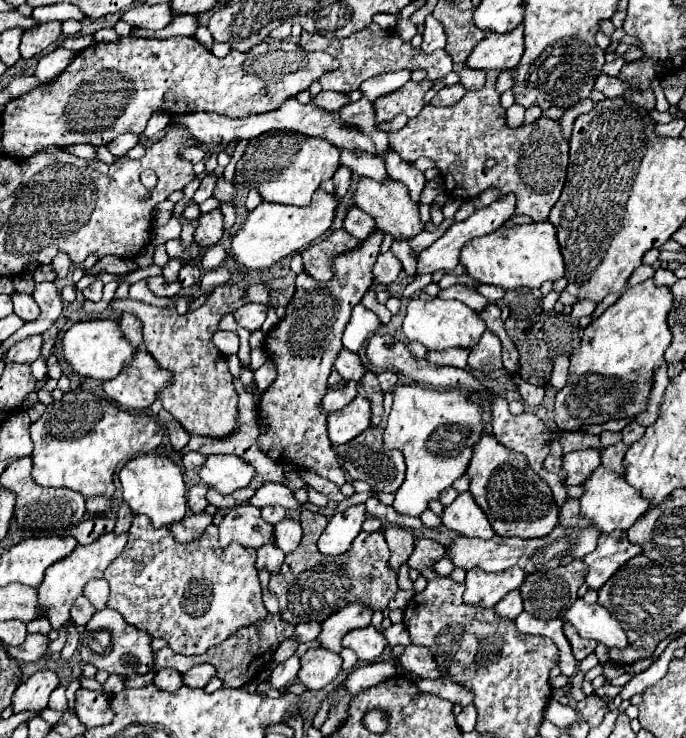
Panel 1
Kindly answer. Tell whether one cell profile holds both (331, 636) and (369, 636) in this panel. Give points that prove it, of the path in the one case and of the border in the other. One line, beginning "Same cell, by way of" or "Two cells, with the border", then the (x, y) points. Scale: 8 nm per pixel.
Two cells, with the border (343, 648), (341, 644), (342, 639), (350, 631), (362, 627), (368, 627), (368, 625), (371, 625)

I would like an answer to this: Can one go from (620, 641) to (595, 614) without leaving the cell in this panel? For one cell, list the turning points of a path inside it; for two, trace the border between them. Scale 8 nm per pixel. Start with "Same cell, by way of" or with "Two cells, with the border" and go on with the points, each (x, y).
Same cell, by way of (603, 628)

